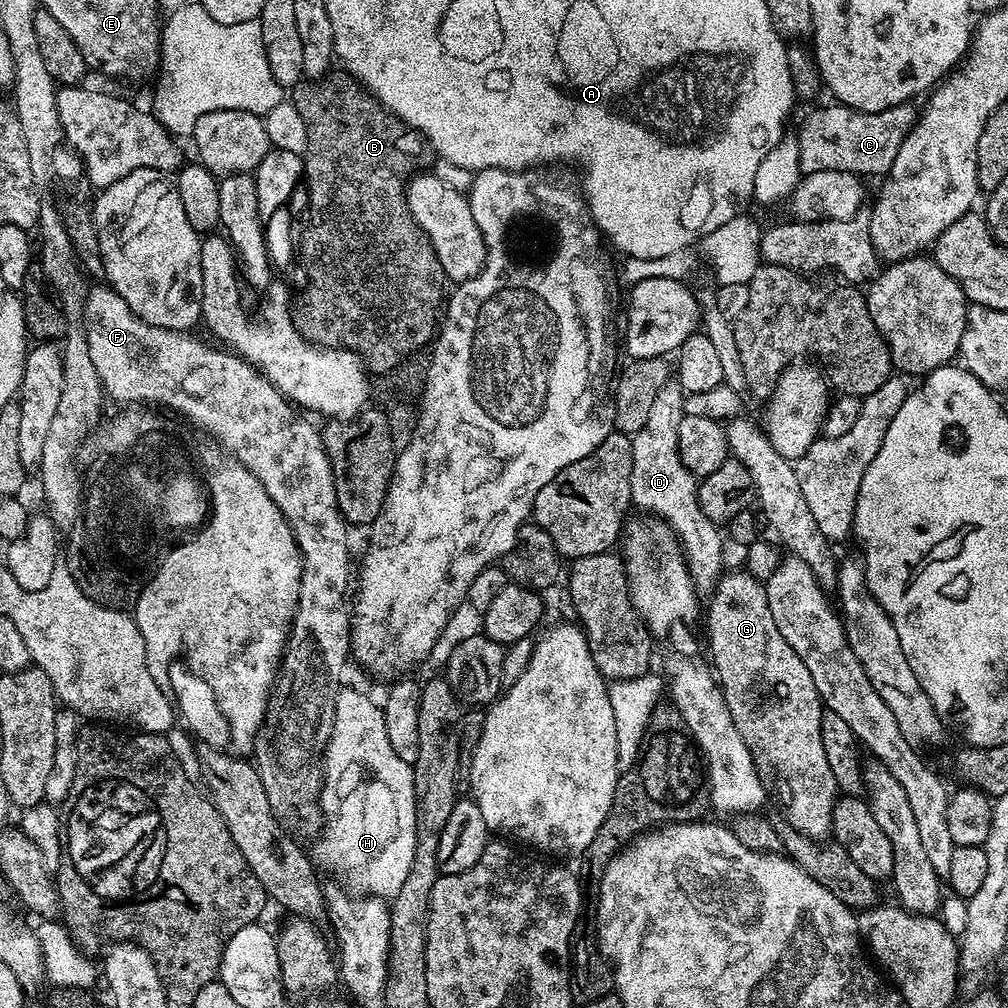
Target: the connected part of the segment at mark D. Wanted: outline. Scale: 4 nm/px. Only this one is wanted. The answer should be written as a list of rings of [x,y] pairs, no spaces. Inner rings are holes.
[[[670,382],[658,390],[658,398],[654,398],[654,407],[646,417],[646,426],[632,436],[630,490],[632,503],[644,511],[641,513],[659,518],[675,532],[692,581],[701,593],[708,594],[715,589],[716,581],[725,571],[726,540],[718,524],[702,512],[697,500],[697,477],[692,476],[686,466],[682,466],[682,458],[678,454],[678,426],[684,417],[685,395],[676,382]]]

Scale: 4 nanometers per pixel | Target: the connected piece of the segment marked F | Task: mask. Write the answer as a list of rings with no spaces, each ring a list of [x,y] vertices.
[[[96,282],[96,284],[87,289],[84,297],[84,314],[82,323],[84,325],[84,333],[86,334],[86,342],[90,346],[90,358],[94,362],[94,370],[98,370],[98,378],[100,383],[104,385],[104,391],[109,397],[112,396],[116,400],[121,400],[124,406],[155,406],[157,409],[164,410],[169,405],[174,408],[180,408],[181,412],[187,412],[188,416],[192,416],[193,420],[200,421],[205,428],[210,428],[217,435],[224,437],[232,448],[240,451],[241,459],[248,463],[249,467],[256,469],[257,475],[265,484],[269,484],[269,492],[279,500],[281,507],[284,507],[288,525],[292,527],[292,536],[296,539],[296,544],[300,547],[300,554],[304,561],[304,569],[302,570],[302,578],[300,579],[300,597],[296,603],[296,612],[292,616],[290,625],[290,643],[287,645],[283,660],[280,661],[280,671],[276,677],[276,683],[273,687],[271,696],[268,697],[268,715],[264,717],[264,725],[260,727],[256,734],[256,743],[254,745],[254,763],[258,774],[262,778],[262,786],[266,790],[266,798],[270,798],[270,806],[274,810],[274,814],[289,829],[295,830],[301,824],[304,828],[312,828],[321,823],[320,814],[320,788],[324,785],[324,751],[330,742],[330,734],[334,730],[334,710],[336,709],[336,699],[342,687],[340,675],[344,672],[344,663],[350,660],[350,608],[344,604],[344,595],[349,595],[350,584],[348,588],[348,531],[349,525],[346,523],[343,514],[338,506],[338,498],[336,497],[336,479],[332,473],[330,466],[330,458],[324,449],[324,438],[319,427],[315,428],[307,415],[301,414],[289,401],[284,399],[283,394],[279,392],[272,383],[267,380],[260,371],[242,357],[233,354],[231,351],[225,350],[223,347],[211,348],[204,340],[192,336],[191,331],[175,332],[169,328],[162,326],[154,326],[147,324],[142,318],[138,318],[130,310],[130,306],[126,306],[123,298],[113,292],[107,283]]]

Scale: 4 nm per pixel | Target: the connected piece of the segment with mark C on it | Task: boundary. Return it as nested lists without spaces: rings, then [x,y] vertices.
[[[832,102],[829,108],[816,108],[800,124],[798,142],[801,173],[838,170],[854,172],[861,178],[883,177],[890,170],[898,146],[916,123],[918,108],[915,103],[899,104],[881,112],[859,112],[842,103]]]

